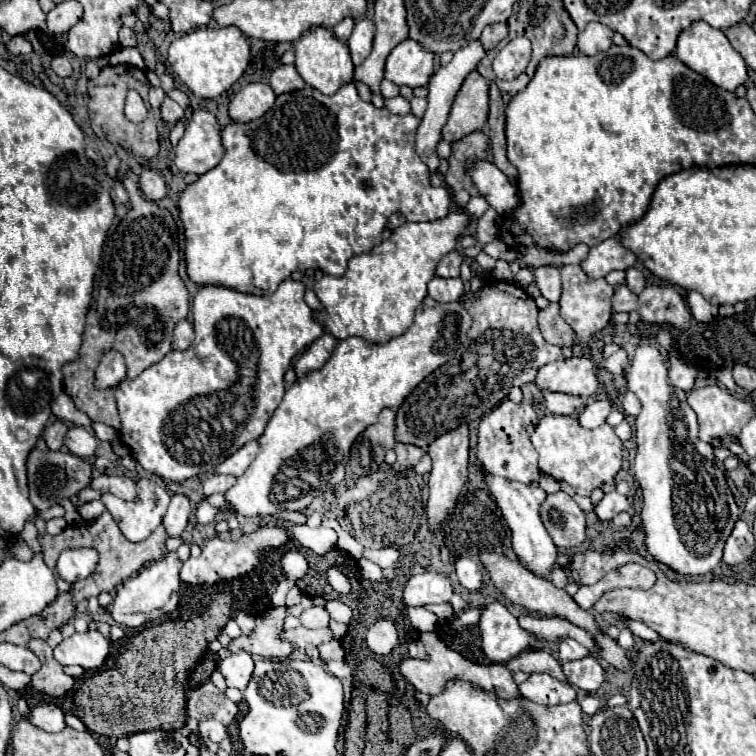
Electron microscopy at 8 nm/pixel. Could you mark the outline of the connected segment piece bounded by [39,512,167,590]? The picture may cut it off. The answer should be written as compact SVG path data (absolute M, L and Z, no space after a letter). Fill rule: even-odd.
M109 512L101 514L101 518L97 518L95 522L87 522L87 526L67 526L61 534L57 536L51 536L51 534L45 534L39 538L41 546L43 546L43 556L49 556L49 554L55 554L55 552L61 552L65 548L93 548L97 550L99 554L99 562L95 566L95 572L93 572L93 580L103 588L103 590L111 590L117 582L121 582L123 578L129 578L133 572L137 572L141 566L149 564L149 562L155 562L155 560L161 560L167 550L165 550L165 540L167 540L167 532L165 532L165 526L161 524L147 540L143 542L129 542L119 526L115 524L113 516ZM55 542L61 542L57 544L57 550L55 550Z

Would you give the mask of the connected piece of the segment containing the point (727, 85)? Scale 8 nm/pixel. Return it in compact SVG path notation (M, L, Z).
M699 20L699 22L693 22L689 28L685 28L681 34L679 34L679 40L677 40L677 50L675 50L675 56L691 70L695 70L697 74L709 78L713 84L717 84L719 88L725 88L729 92L733 92L739 84L745 84L747 80L747 68L745 68L745 62L741 58L741 54L729 44L727 36L709 26L707 22Z

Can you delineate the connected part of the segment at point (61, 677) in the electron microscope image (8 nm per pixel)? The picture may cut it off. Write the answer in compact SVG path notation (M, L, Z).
M33 638L29 640L29 648L41 660L41 670L31 676L31 686L49 696L63 696L73 688L75 680L63 672L63 666L53 658L53 650L45 640Z

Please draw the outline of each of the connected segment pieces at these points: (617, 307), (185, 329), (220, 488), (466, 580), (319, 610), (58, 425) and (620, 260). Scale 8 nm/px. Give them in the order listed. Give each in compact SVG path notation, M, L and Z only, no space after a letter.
M621 284L615 288L615 294L611 298L611 308L613 308L613 312L637 310L637 296L625 284Z
M181 320L181 324L177 324L175 328L175 336L173 336L173 350L187 350L191 346L195 338L195 330L193 324L187 320Z
M215 474L215 476L211 476L209 480L203 482L203 494L205 494L205 496L211 496L211 494L215 494L215 492L225 494L225 492L235 484L235 480L237 480L235 476Z
M457 558L455 560L455 574L459 578L459 584L467 590L479 590L483 582L483 574L477 562L471 558Z
M311 606L299 616L305 628L325 628L329 624L329 612L323 606Z
M63 420L51 422L51 424L45 428L45 432L43 432L43 438L45 438L49 450L59 450L59 448L63 446L65 434L67 434L67 424L65 424Z
M607 238L601 244L589 248L587 258L579 264L589 278L605 278L611 270L627 270L637 262L633 252L621 246L615 238Z

